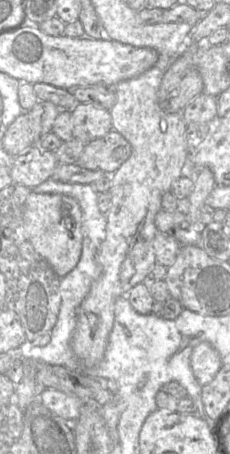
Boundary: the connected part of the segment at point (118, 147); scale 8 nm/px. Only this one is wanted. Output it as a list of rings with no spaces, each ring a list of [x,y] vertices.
[[[112,129],[105,136],[86,143],[76,165],[88,170],[114,173],[130,155],[131,145],[129,142],[120,133]]]

